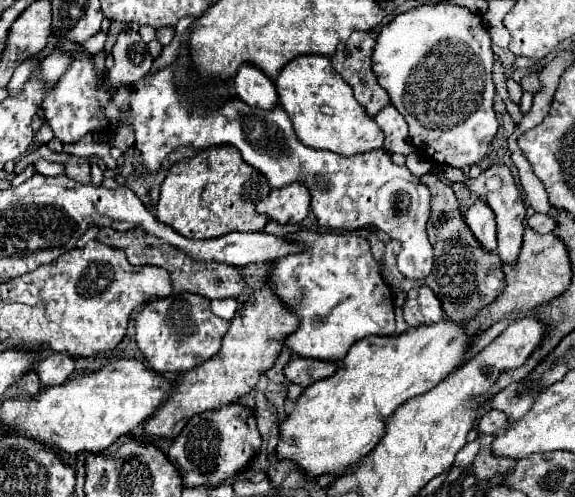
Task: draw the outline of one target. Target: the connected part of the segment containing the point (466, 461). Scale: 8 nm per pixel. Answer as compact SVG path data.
M474 440L472 444L466 444L466 446L458 452L456 464L462 466L462 468L470 468L470 466L472 466L472 460L474 460L474 456L476 456L476 452L478 452L478 446L480 446L478 440Z

